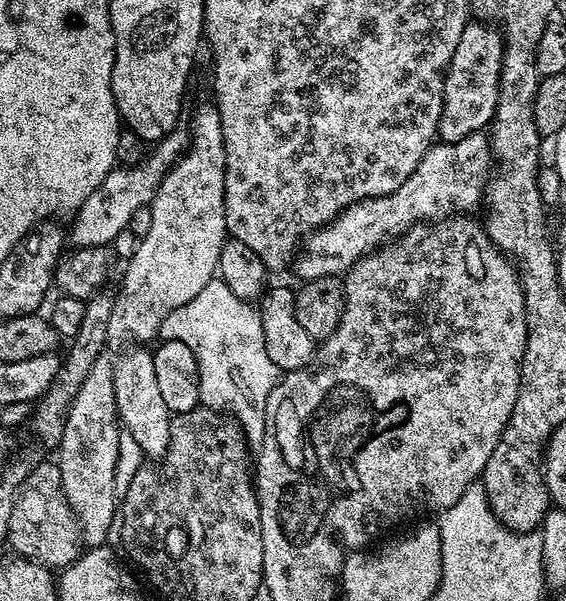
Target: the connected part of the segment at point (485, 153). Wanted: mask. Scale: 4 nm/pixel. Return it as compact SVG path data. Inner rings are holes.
M473 133L456 143L435 143L420 159L416 171L396 187L386 197L367 197L364 201L357 201L355 205L343 209L328 225L309 234L293 262L292 269L299 273L302 281L311 281L321 277L338 277L350 272L350 268L369 253L382 248L414 225L433 222L435 219L445 219L455 215L466 215L483 204L486 192L486 183L490 180L492 172L492 154L490 142L482 133Z

